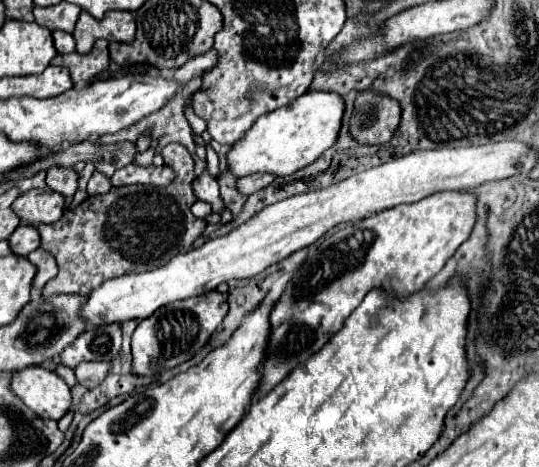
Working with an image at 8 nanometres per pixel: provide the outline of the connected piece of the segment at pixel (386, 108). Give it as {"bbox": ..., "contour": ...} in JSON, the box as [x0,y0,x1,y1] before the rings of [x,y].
{"bbox":[351,91,399,143],"contour":[[[361,91],[351,117],[351,135],[363,143],[387,143],[399,125],[399,103]]]}

